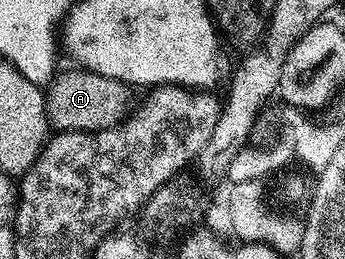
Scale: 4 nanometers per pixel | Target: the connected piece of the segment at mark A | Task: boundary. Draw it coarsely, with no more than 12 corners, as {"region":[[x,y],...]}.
{"region":[[84,68],[43,90],[54,131],[94,134],[130,113],[126,83]]}

